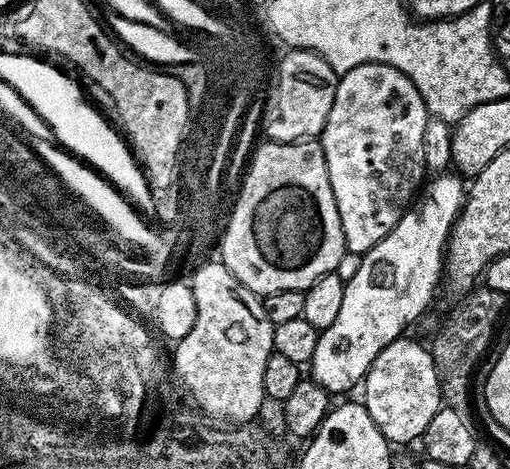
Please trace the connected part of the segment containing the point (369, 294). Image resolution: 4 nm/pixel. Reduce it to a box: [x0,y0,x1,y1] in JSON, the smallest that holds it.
[308,173,468,391]

